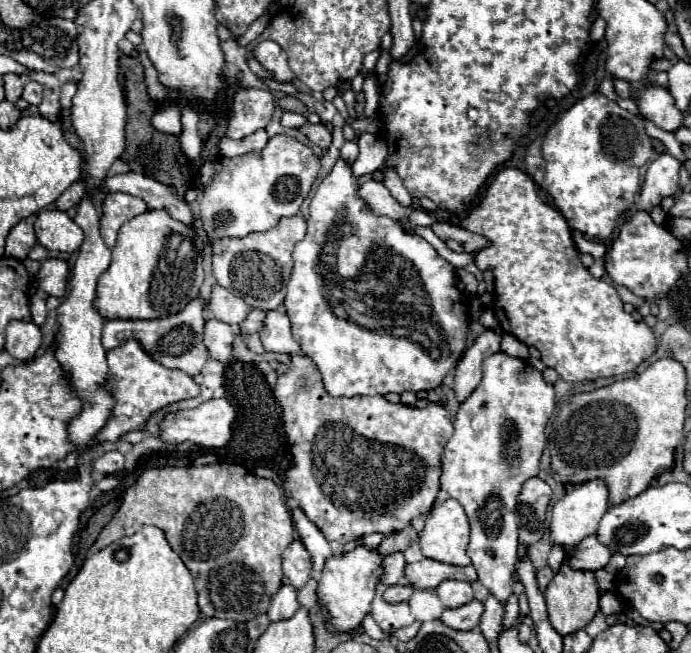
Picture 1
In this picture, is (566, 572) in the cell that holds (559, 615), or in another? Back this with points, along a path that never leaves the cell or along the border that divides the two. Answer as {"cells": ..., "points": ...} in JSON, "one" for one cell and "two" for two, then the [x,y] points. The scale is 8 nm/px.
{"cells":"one","points":[[569,580]]}

